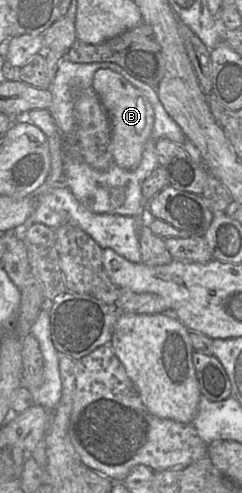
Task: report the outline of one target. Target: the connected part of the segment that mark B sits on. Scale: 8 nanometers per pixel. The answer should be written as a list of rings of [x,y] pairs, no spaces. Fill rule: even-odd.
[[[99,69],[95,72],[92,88],[110,118],[114,163],[122,169],[135,170],[140,165],[145,145],[153,129],[154,110],[151,103],[139,89],[110,69]]]

